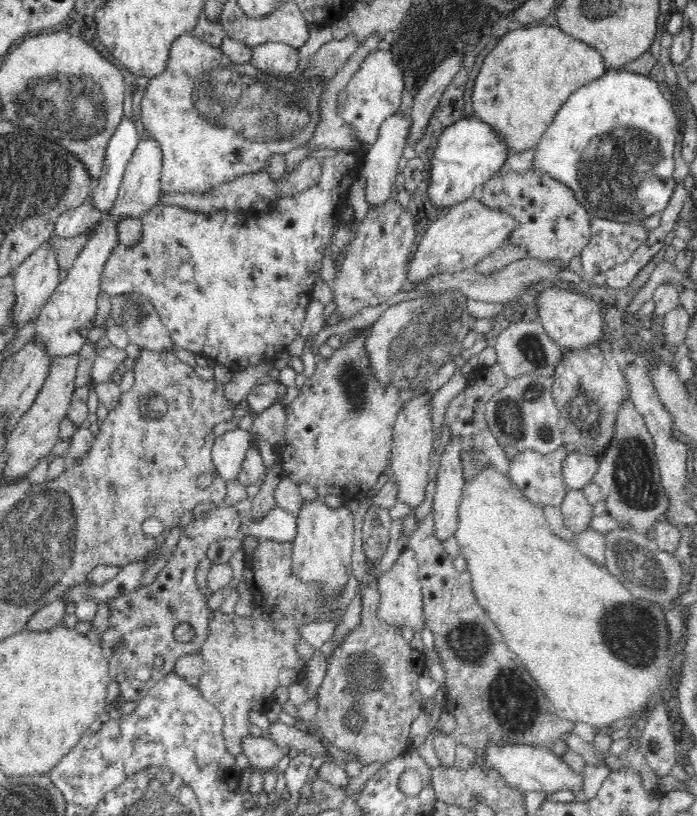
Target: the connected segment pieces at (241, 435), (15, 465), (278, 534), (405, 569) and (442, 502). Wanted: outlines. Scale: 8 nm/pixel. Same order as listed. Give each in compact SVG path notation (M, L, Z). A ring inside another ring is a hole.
M240 427L215 436L212 460L217 476L228 483L231 481L237 483L240 468L251 442L249 431L244 431Z
M79 355L54 356L51 358L48 376L37 395L35 404L22 415L19 423L14 426L7 438L5 456L6 464L1 476L2 483L10 483L14 480L25 478L27 474L38 464L39 460L46 457L52 447L59 440L60 422L64 420L69 406L74 399L75 376L79 367Z
M274 507L262 520L255 520L252 517L249 521L242 520L240 524L239 537L255 538L261 543L292 542L295 539L296 518L292 513L282 507Z
M402 551L389 571L382 573L378 571L378 593L380 593L380 604L378 612L380 620L401 627L408 626L414 631L422 631L426 626L423 615L423 592L419 579L419 564L412 552Z
M450 438L444 447L437 469L432 500L433 521L438 540L454 536L458 528L458 506L462 496L463 468L461 463L461 440Z

